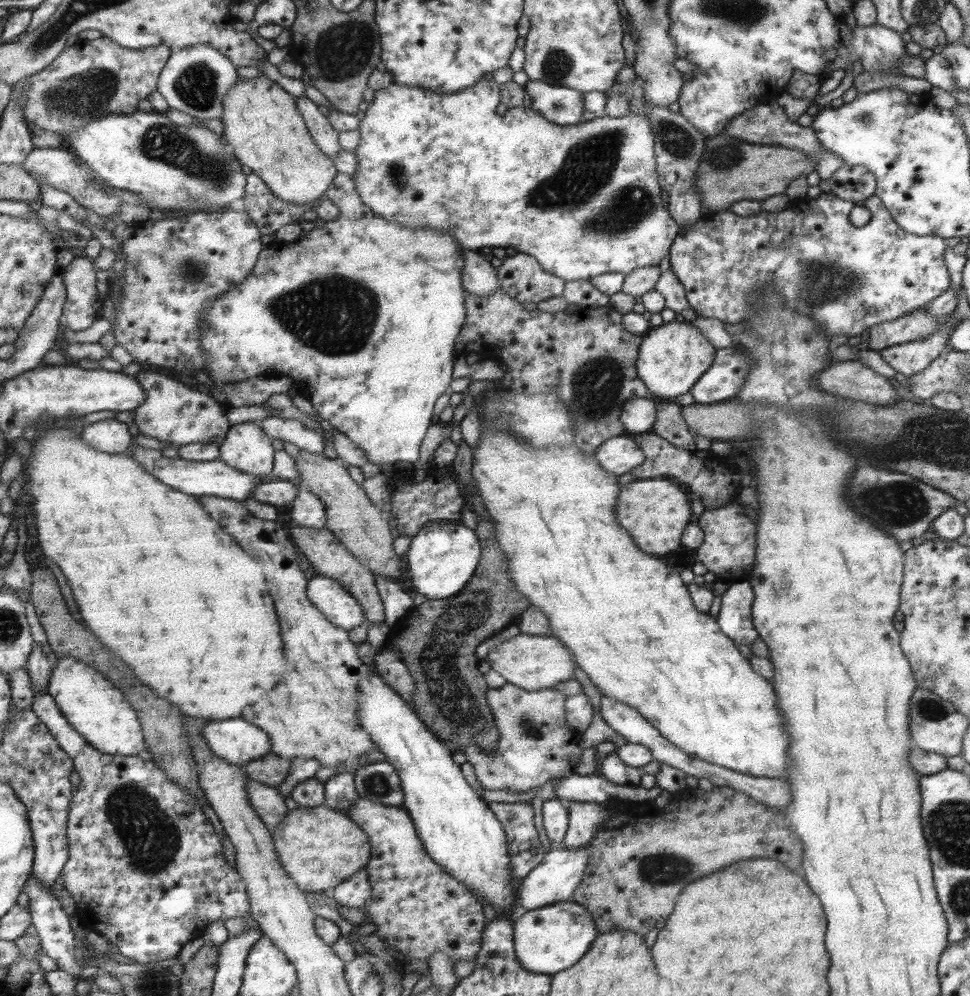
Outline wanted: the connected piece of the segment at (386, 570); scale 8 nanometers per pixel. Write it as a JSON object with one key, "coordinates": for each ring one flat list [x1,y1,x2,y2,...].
{"coordinates":[[300,450,294,462,301,480,298,487,307,488,325,506,325,528,330,530,342,546,375,575,385,575,395,582,403,582,403,578,399,578,401,576,399,558,391,550,393,538,389,534,389,526,383,522,379,509,369,504,365,492,349,478,347,470,337,466,328,457,321,456,321,453,313,455,309,451]]}

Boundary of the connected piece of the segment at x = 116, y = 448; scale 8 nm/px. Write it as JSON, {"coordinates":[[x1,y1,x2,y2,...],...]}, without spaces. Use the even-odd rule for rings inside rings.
{"coordinates":[[105,419,88,424,81,432,89,446,109,454,124,454,131,445,130,431,126,423,116,419]]}

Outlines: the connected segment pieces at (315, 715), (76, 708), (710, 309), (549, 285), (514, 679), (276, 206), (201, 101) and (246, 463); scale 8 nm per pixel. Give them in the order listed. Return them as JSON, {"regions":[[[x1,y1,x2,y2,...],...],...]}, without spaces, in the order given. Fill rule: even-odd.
{"regions":[[[211,496,197,499,223,532,259,562,271,600,275,608,279,608,278,618,283,618,283,622,279,622,283,624,283,630,279,632,287,638,287,674,283,670,279,686,275,686,263,702,249,706,243,718,266,731,270,739,269,752,279,759,289,762,295,759,315,760,319,762,319,769,349,764,348,772,353,774,353,766,360,758,378,750,355,715,355,702,361,696,359,682,367,678,369,666,357,657,357,646,351,642,347,631,332,624,305,596,307,580,299,570,293,544,279,524,255,518,241,501]],[[59,658,49,678,48,692,53,695,66,719,74,726,91,747,102,754,141,756,145,742,137,712,130,706,123,690,115,686,105,674,75,658]],[[824,193,815,198,804,198,799,202,792,202,782,211,771,213,768,211,759,211,753,216,737,216,729,210,719,211,716,213,708,213,701,216,697,221,680,231,674,238,673,244,670,246,668,253,669,270,673,271,677,280,684,289,684,294,688,303,688,314,701,318,717,318,722,324,735,324,745,320,751,314,752,308,748,304,748,295,756,289,772,289,777,295,782,297,784,308,788,309,799,316,807,316,809,320,813,320,817,327,820,327,822,334,830,338,833,335,845,335,848,337,859,336,864,330,871,329,871,326,879,324,879,322,891,322,895,318,899,318,901,314,921,309,924,305,930,304,935,298,938,298,942,293,945,293,950,286,950,277,945,267,943,260,943,252,945,252,944,239,938,236,919,236,909,234,891,218,890,211,883,206,880,198,875,195,865,198,858,202,849,202,849,200,837,198,832,193],[855,205,864,206,869,210,870,217,867,223,861,227,855,227,849,223,849,210],[777,230,785,230,785,236,781,238,779,246,771,247,771,234]],[[516,253,505,257,496,268,499,291,520,304,546,301,563,293,566,282,543,270,531,255]],[[518,633,489,648,484,659,489,662,490,669,495,670,507,683,522,687,526,691,551,689,563,681,574,678,571,652,555,636]],[[256,174,246,176,243,193,243,210,247,212,259,234,269,235,289,223,299,223,305,210,315,210,315,206,325,199,317,198,311,204,293,204,279,200]],[[197,44,170,53,159,73,156,91,167,102,167,108,183,111,193,118,209,120,219,118,223,113,222,99,227,90,237,82,237,72,234,64,215,47]],[[242,418,239,424,230,426,218,450,218,459,227,466,257,478,270,478,274,466,273,448,262,427,250,418]]]}

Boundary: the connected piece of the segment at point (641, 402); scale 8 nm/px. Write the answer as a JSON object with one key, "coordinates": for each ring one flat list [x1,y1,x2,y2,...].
{"coordinates":[[643,397,628,398,622,405,619,422,626,435,653,432,655,404]]}

